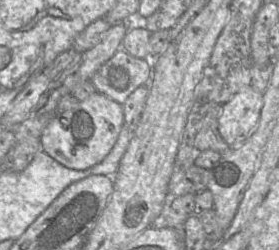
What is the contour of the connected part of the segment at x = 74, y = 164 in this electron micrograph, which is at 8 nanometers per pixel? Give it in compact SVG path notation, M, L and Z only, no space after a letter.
M95 92L50 121L40 138L41 149L67 168L86 170L100 163L109 154L123 125L123 105Z

